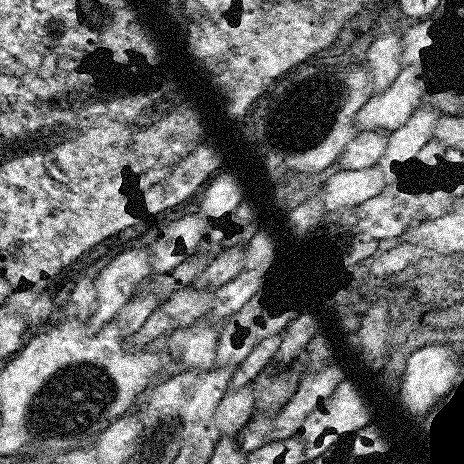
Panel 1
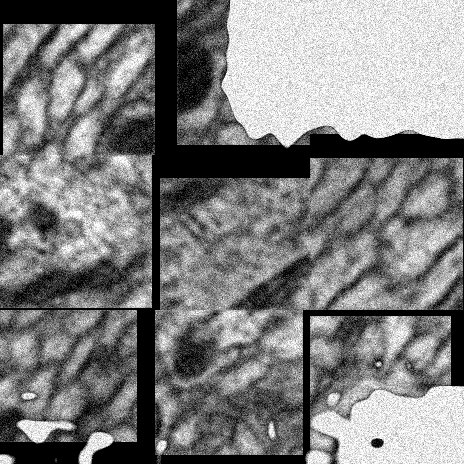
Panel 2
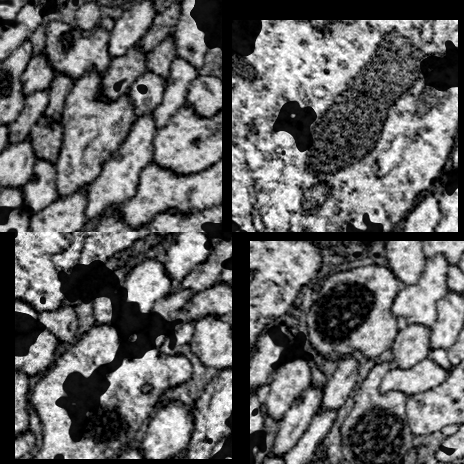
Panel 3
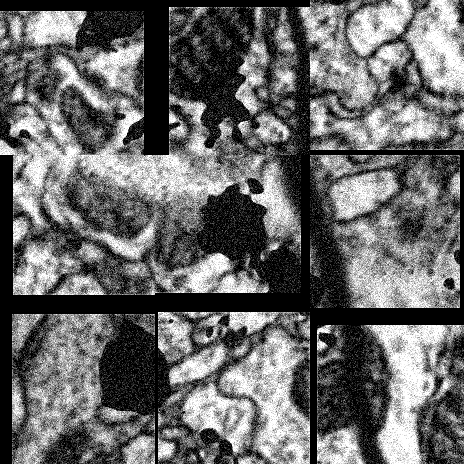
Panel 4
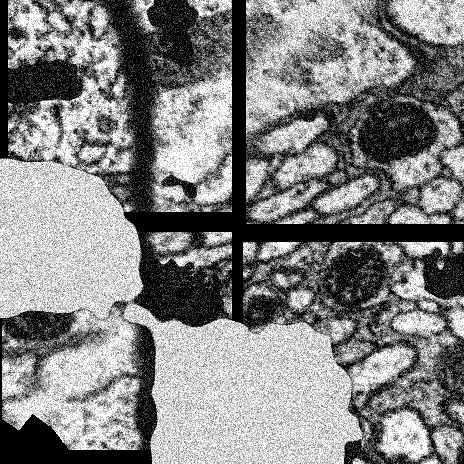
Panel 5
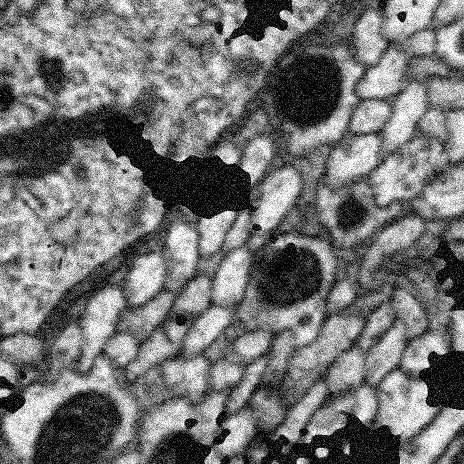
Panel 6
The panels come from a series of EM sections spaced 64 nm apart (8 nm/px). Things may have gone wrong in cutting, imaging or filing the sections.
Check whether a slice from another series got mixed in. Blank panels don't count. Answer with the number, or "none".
4

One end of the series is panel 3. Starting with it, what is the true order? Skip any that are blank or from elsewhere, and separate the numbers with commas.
3, 5, 1, 2, 6

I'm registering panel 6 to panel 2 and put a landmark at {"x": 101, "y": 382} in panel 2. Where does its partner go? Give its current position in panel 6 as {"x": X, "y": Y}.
{"x": 273, "y": 404}

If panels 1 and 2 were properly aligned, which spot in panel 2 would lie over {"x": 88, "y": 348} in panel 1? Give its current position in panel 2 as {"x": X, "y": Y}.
{"x": 387, "y": 383}

